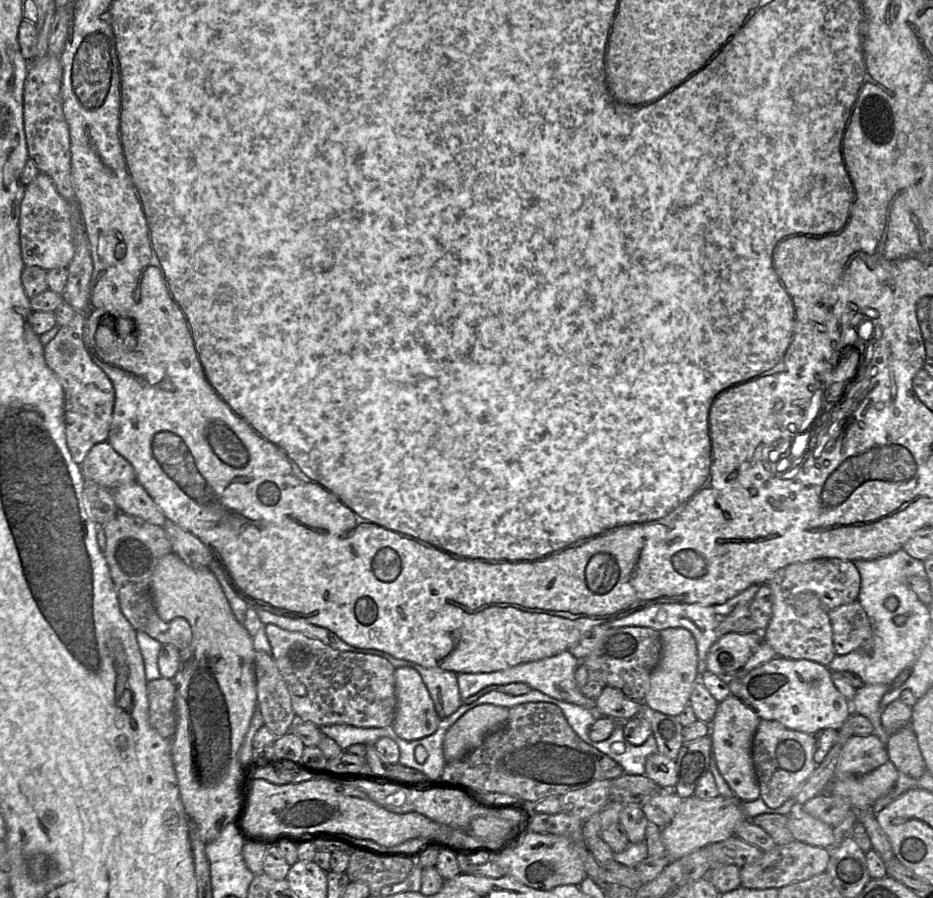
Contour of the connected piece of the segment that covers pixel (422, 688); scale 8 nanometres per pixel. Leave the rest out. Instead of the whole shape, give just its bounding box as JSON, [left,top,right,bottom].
[392,667,441,739]

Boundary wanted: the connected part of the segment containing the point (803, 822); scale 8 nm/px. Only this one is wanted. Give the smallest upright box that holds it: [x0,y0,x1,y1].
[788,808,834,849]

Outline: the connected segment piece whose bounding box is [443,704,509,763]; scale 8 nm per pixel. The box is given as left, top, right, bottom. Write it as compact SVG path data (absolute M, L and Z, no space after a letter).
M482 704L461 716L444 736L443 753L447 762L462 760L479 747L485 737L507 720L509 708Z

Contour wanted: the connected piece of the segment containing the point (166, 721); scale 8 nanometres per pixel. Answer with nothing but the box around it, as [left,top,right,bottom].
[147,678,175,740]

